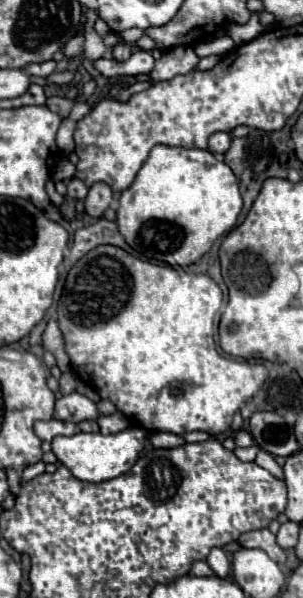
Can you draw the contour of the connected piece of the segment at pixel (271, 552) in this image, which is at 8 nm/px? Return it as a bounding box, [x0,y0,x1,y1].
[239,529,287,563]

